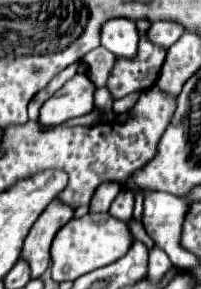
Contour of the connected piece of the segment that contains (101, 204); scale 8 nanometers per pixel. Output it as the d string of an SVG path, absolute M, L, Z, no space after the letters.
M104 183L97 188L91 203L89 203L89 213L107 213L111 201L117 197L117 193L121 190L121 186L117 183Z

